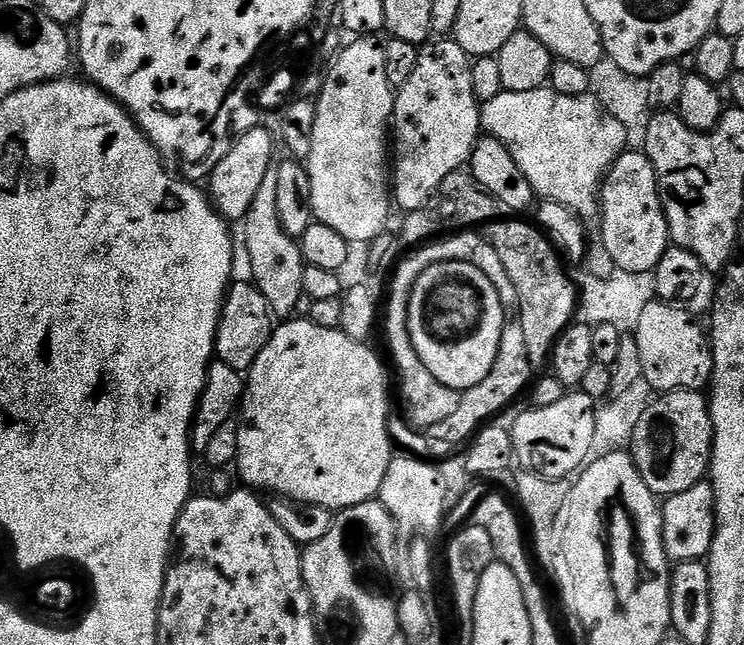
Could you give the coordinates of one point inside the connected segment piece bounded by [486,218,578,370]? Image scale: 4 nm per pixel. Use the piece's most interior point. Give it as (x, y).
(548, 301)

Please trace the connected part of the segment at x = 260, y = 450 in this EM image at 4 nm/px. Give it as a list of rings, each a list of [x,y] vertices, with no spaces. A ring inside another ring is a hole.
[[[289,318],[273,327],[270,342],[264,347],[262,354],[258,354],[254,366],[246,373],[242,407],[238,412],[238,454],[234,472],[241,485],[261,493],[272,492],[268,494],[275,494],[298,504],[313,504],[316,508],[333,510],[355,510],[362,502],[379,497],[382,478],[386,478],[386,470],[390,470],[394,449],[392,440],[388,437],[388,376],[384,373],[383,362],[368,346],[363,340],[350,338],[339,328],[318,326],[310,319]]]

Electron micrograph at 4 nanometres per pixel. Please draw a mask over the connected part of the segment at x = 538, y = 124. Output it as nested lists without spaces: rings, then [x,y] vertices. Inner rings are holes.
[[[547,86],[521,92],[503,91],[498,98],[490,98],[490,102],[481,107],[480,127],[506,146],[537,197],[566,206],[584,222],[597,215],[600,186],[616,159],[628,148],[626,130],[593,95],[566,98],[566,94],[558,94]]]

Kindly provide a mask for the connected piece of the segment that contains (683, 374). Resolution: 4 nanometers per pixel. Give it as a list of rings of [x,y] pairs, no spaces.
[[[656,298],[642,311],[635,328],[638,354],[642,354],[642,380],[653,388],[653,393],[698,392],[707,389],[712,383],[709,337],[684,308],[687,307]]]

